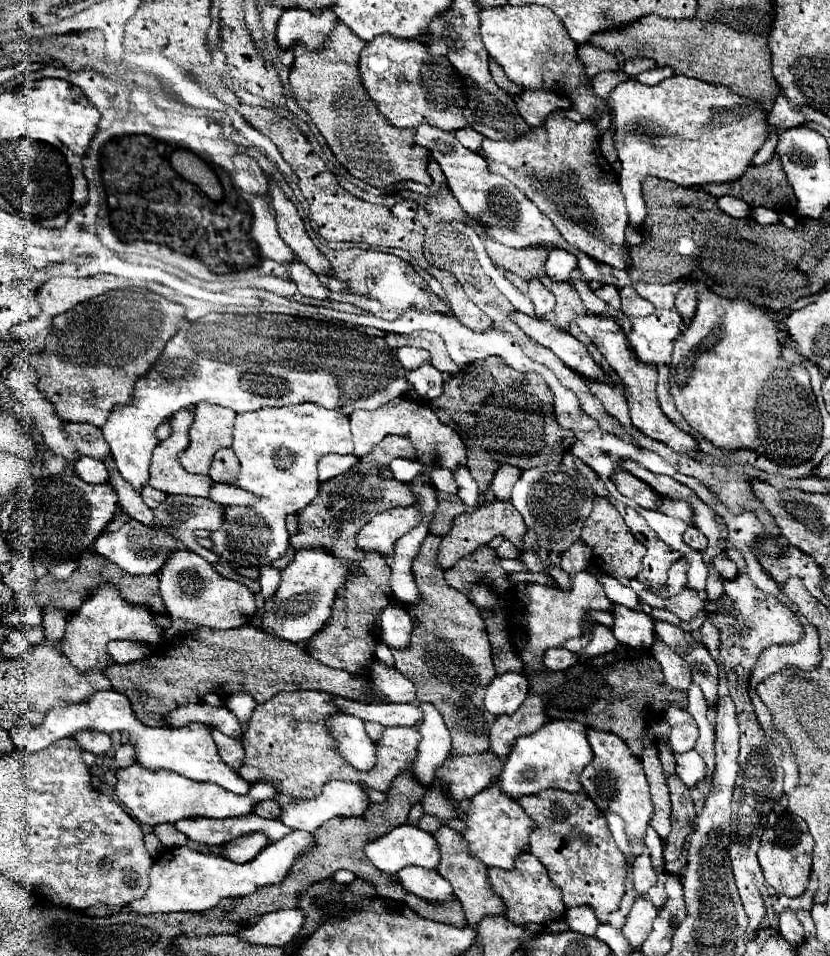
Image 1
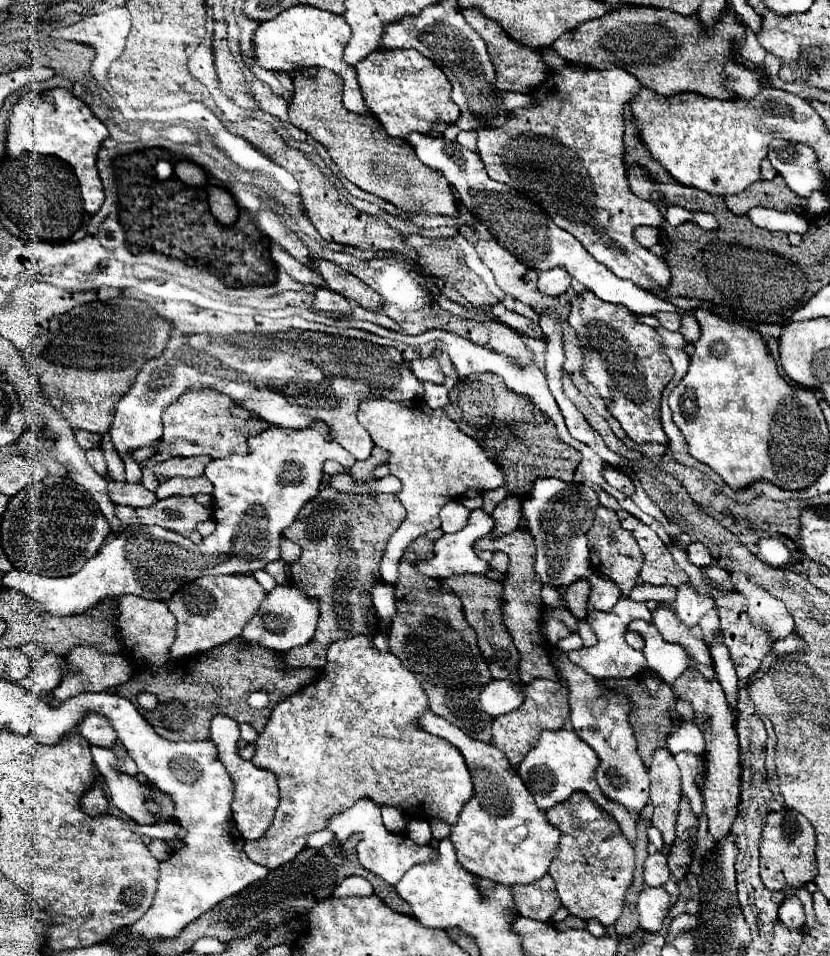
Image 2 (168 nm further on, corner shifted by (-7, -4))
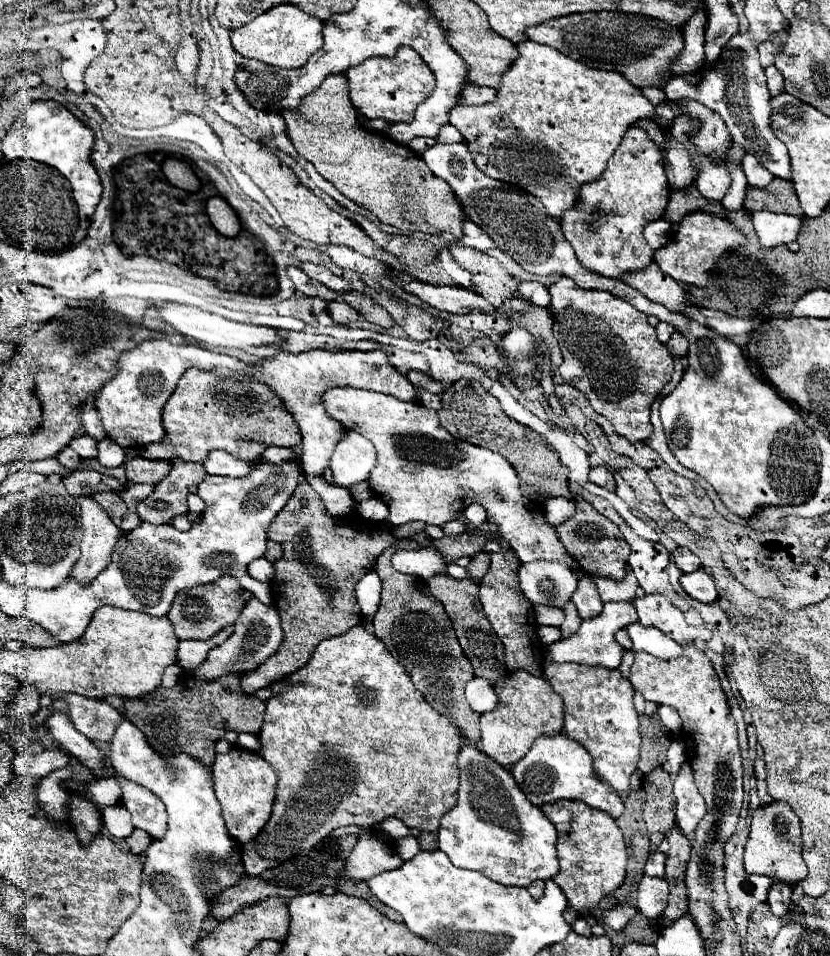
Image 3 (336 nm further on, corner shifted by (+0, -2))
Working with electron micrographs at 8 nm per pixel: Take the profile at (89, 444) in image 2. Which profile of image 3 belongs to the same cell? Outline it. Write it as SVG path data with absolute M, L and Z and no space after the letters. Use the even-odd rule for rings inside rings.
M66 447L56 459L60 461L60 465L62 465L66 471L76 471L78 465L80 465L80 455L74 453L70 447Z

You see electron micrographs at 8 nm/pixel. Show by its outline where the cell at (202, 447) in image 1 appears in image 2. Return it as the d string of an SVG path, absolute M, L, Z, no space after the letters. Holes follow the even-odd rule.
M199 455L199 457L183 457L183 459L169 459L155 467L155 475L159 483L165 483L173 477L201 477L205 473L205 465L213 459L211 455Z

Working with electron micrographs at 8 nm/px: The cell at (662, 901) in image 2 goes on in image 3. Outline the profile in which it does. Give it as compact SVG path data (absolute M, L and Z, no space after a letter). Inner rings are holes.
M644 875L638 883L638 911L648 919L658 919L668 903L668 883L662 877Z

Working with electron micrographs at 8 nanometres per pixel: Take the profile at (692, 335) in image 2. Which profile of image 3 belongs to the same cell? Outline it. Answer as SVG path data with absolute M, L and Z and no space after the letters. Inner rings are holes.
M674 333L672 339L670 339L666 345L668 345L668 349L670 349L670 353L672 353L674 357L684 357L686 351L688 351L688 343L686 343L684 335L678 335L678 333Z

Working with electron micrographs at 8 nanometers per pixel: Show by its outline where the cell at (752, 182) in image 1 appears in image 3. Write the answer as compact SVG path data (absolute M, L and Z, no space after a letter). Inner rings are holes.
M774 179L766 189L748 189L744 209L750 213L756 211L772 211L772 213L788 213L794 217L804 217L804 211L798 203L796 191L790 181Z

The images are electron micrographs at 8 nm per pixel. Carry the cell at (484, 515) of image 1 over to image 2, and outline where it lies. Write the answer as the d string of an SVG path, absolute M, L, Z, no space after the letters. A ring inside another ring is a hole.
M515 529L503 537L481 537L477 539L477 545L473 545L473 549L483 551L503 551L509 555L509 571L505 574L503 583L503 621L513 637L513 643L521 655L521 663L519 663L519 677L523 683L531 683L535 679L553 679L557 681L557 671L551 665L549 659L549 643L545 641L545 637L539 633L539 623L543 617L543 601L541 601L541 579L535 573L535 545L533 545L533 537L529 531L525 529Z

